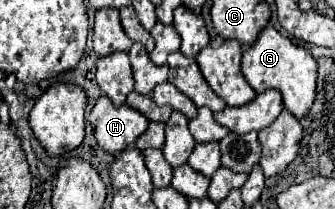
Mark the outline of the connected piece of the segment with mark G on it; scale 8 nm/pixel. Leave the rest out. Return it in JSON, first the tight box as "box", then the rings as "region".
{"box":[241,25,317,119],"region":[[[267,25],[259,39],[243,53],[243,61],[241,61],[241,69],[245,79],[251,83],[251,87],[257,93],[263,93],[267,89],[277,89],[283,95],[283,105],[285,109],[295,115],[297,119],[301,119],[303,115],[309,113],[313,101],[315,101],[315,81],[317,81],[317,61],[313,59],[313,55],[295,45],[289,37],[281,35],[275,27]]]}

